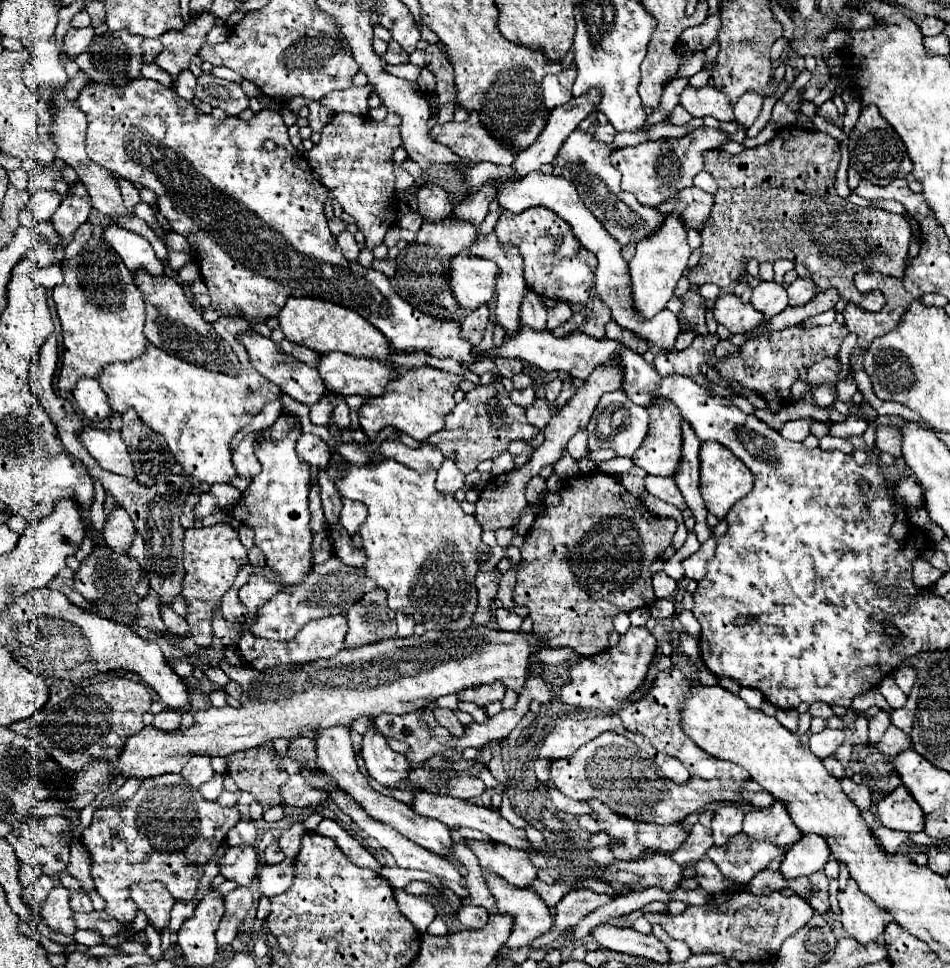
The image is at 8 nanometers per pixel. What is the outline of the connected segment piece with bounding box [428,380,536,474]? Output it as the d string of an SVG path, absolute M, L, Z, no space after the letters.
M492 380L488 386L476 386L466 394L466 398L456 404L456 408L446 416L446 426L428 438L436 444L444 456L452 458L458 468L468 474L482 460L492 460L506 452L512 440L528 440L536 436L536 428L526 422L524 408L510 402L508 392L500 380Z

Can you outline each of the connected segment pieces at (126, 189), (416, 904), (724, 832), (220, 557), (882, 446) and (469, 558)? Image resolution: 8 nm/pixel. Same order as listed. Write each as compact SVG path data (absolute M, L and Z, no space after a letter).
M120 178L120 180L118 180L118 186L120 186L120 190L122 190L122 198L124 198L126 210L134 214L134 208L136 208L136 204L140 204L138 190L134 188L134 184L132 184L130 180L124 180L124 178Z
M394 890L394 898L398 902L400 912L414 924L414 928L418 928L420 934L426 932L426 928L430 926L430 922L436 918L436 910L434 906L420 898L420 896L410 896L402 890Z
M726 804L716 808L712 824L710 824L714 844L722 846L732 836L742 832L742 820L744 820L744 810L738 804Z
M228 524L202 526L186 530L184 536L184 582L182 596L188 604L186 622L190 626L190 636L202 648L210 648L212 644L212 614L222 606L222 596L230 590L238 570L248 564L248 550L242 546L238 538L238 530Z
M878 426L876 428L876 446L880 452L888 452L894 458L898 458L902 454L902 442L898 436L898 428L892 426Z
M382 460L378 466L354 466L354 464L348 464L346 468L346 476L342 476L342 480L336 482L336 488L338 492L344 496L344 498L350 498L350 500L360 500L362 504L366 504L368 508L368 516L364 520L364 524L358 528L358 534L362 536L362 548L366 552L366 564L364 564L364 570L366 570L366 576L374 578L378 582L380 588L384 588L388 592L388 604L392 610L408 610L416 622L424 624L426 630L456 630L456 628L468 628L472 624L472 616L476 612L476 606L478 606L478 592L474 588L474 578L476 578L476 572L478 572L478 562L476 562L476 550L488 550L488 546L482 542L482 528L478 524L478 520L472 516L472 514L464 514L464 510L460 508L460 502L452 496L452 494L442 494L434 488L434 482L436 482L436 472L426 472L426 474L420 474L420 472L414 472L412 468L406 468L402 464L398 464L396 460Z

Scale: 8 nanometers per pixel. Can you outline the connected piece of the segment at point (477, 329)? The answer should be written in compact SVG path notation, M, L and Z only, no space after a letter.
M482 304L482 308L476 308L474 312L466 314L466 318L462 320L462 338L472 342L474 346L478 346L482 340L482 332L486 328L488 316L490 316L490 308L486 304Z

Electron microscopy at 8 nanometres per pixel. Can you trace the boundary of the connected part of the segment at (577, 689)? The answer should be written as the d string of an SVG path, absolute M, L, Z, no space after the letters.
M628 628L628 632L620 636L618 646L608 648L606 652L600 652L596 656L580 658L576 668L570 668L570 682L562 686L560 700L576 708L592 708L604 712L620 710L620 706L628 700L628 694L632 694L644 682L654 658L654 650L656 638L648 632L648 628Z

